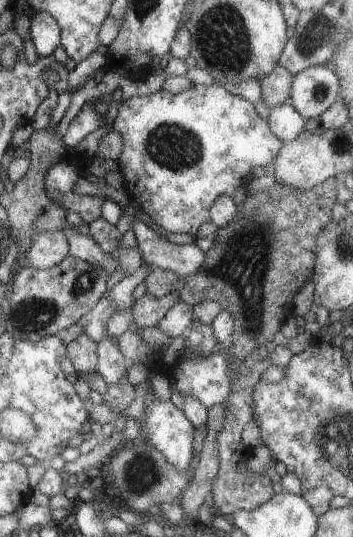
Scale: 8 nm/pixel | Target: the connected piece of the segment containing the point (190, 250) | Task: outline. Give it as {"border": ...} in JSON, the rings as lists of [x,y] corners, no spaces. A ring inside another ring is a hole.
{"border":[[[142,221],[132,222],[137,249],[142,260],[156,269],[168,269],[184,279],[204,262],[204,253],[193,243],[174,244],[159,237]]]}

